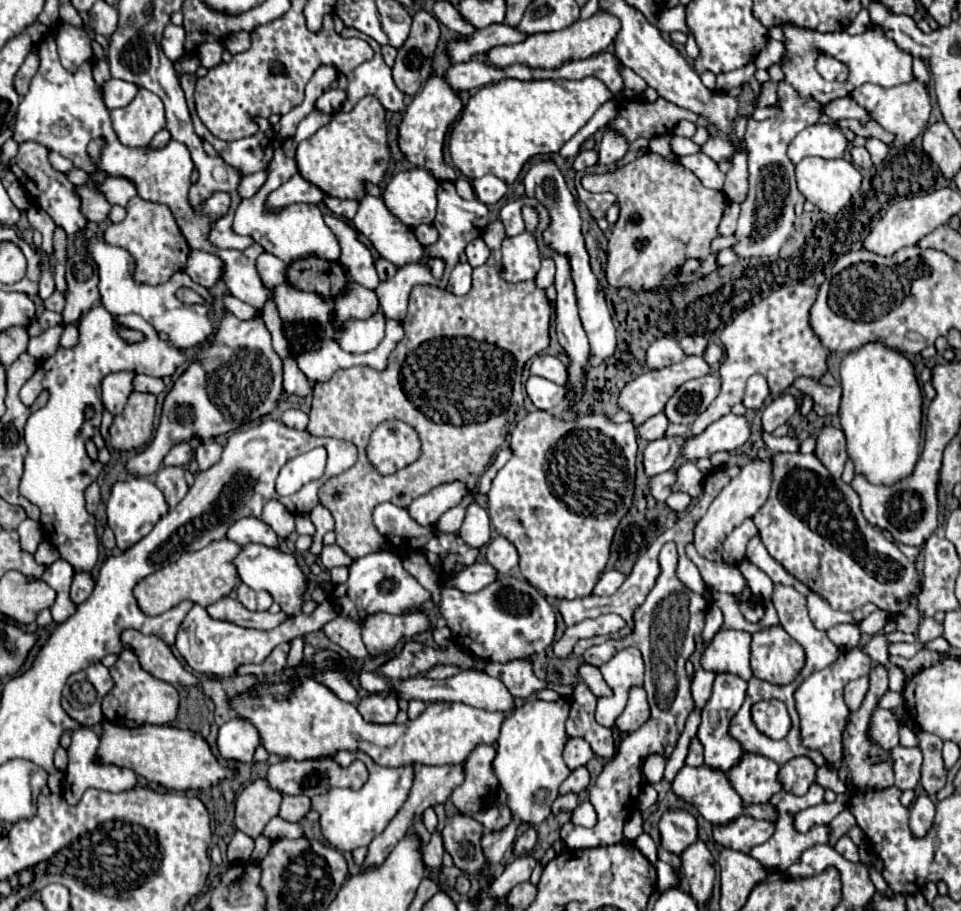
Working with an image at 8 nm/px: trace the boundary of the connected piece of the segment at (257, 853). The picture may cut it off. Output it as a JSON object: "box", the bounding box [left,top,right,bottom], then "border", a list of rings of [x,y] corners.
{"box":[249,835,271,863],"border":[[[259,835],[259,837],[255,839],[255,849],[253,849],[253,853],[251,853],[249,863],[259,863],[259,861],[267,855],[269,847],[271,847],[271,839],[265,837],[265,835]]]}

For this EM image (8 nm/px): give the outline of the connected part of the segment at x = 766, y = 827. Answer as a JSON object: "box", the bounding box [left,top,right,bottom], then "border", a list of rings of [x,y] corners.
{"box":[713,815,773,853],"border":[[[741,815],[727,825],[713,825],[713,839],[735,851],[749,853],[755,845],[761,845],[771,837],[773,833],[773,823],[771,821],[759,821],[749,815]]]}

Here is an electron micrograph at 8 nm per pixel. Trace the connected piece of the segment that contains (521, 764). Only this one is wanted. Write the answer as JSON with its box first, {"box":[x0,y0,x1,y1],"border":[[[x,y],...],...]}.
{"box":[491,697,571,825],"border":[[[531,697],[519,709],[505,717],[497,739],[497,755],[491,763],[493,773],[507,793],[507,807],[513,819],[523,825],[537,825],[551,813],[551,801],[559,795],[559,785],[571,773],[563,763],[563,747],[567,743],[565,719],[569,701],[561,697],[555,703],[545,703]]]}

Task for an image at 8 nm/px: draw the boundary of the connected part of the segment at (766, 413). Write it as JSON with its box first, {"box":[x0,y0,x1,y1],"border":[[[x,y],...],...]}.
{"box":[761,395,797,433],"border":[[[781,395],[769,401],[769,405],[763,409],[761,413],[761,421],[763,421],[763,431],[765,433],[773,433],[779,425],[787,423],[793,413],[797,411],[797,401],[793,395]]]}

